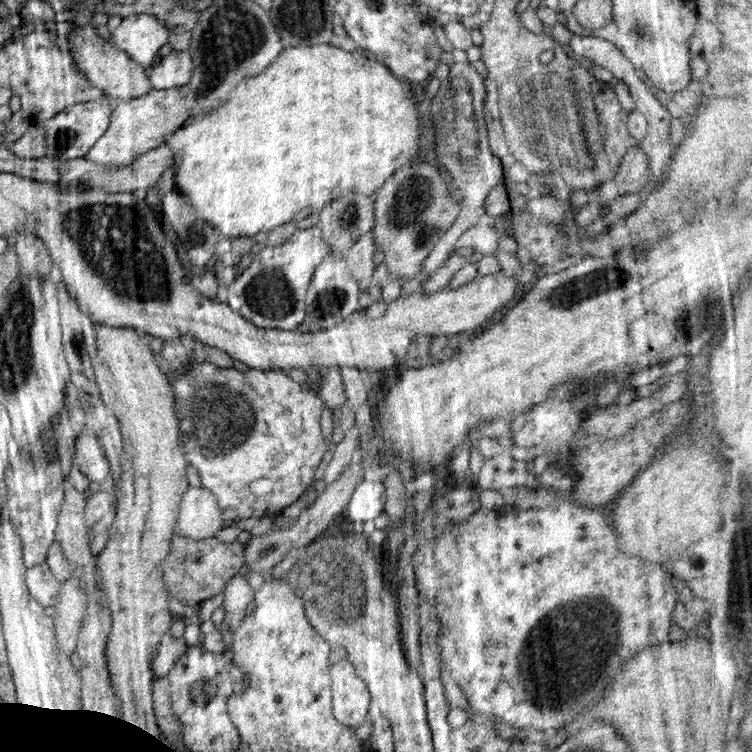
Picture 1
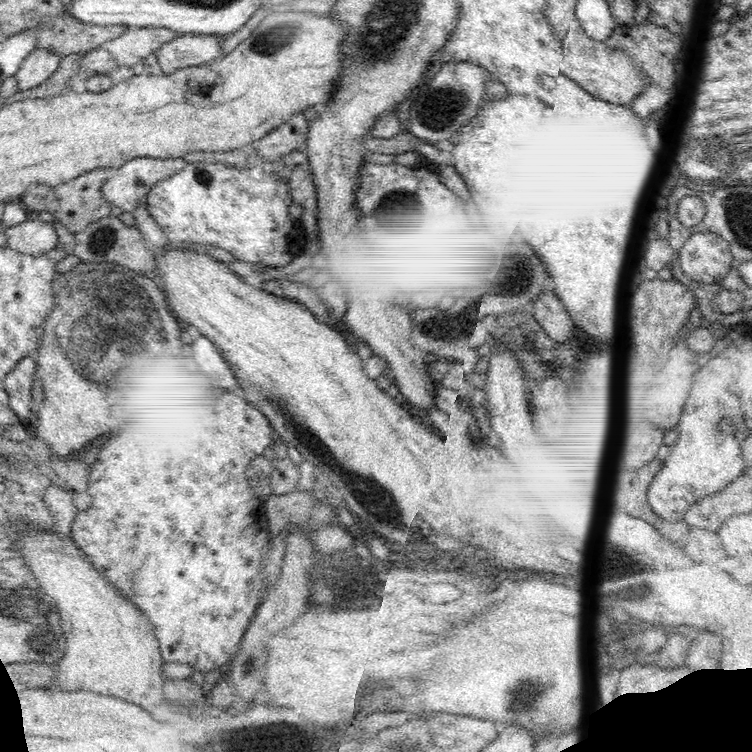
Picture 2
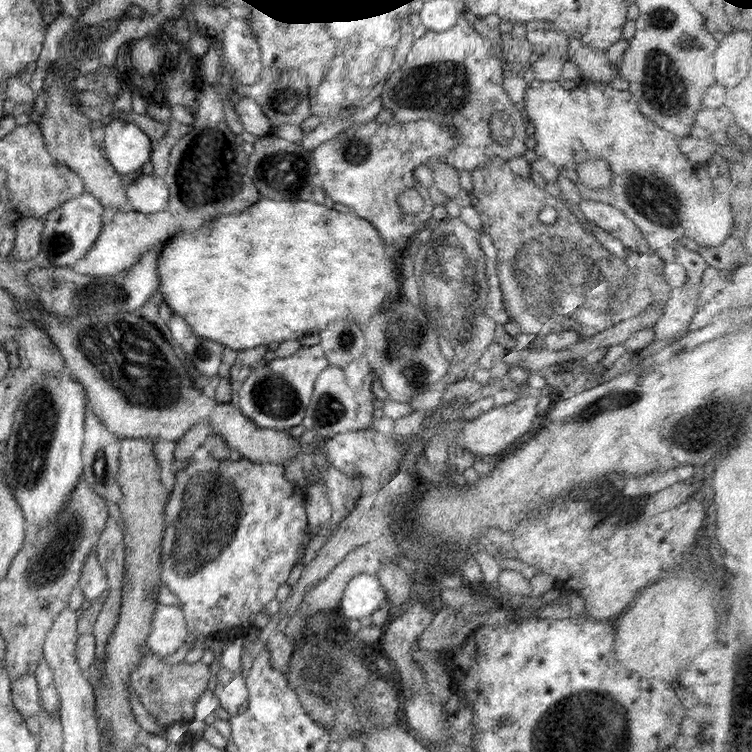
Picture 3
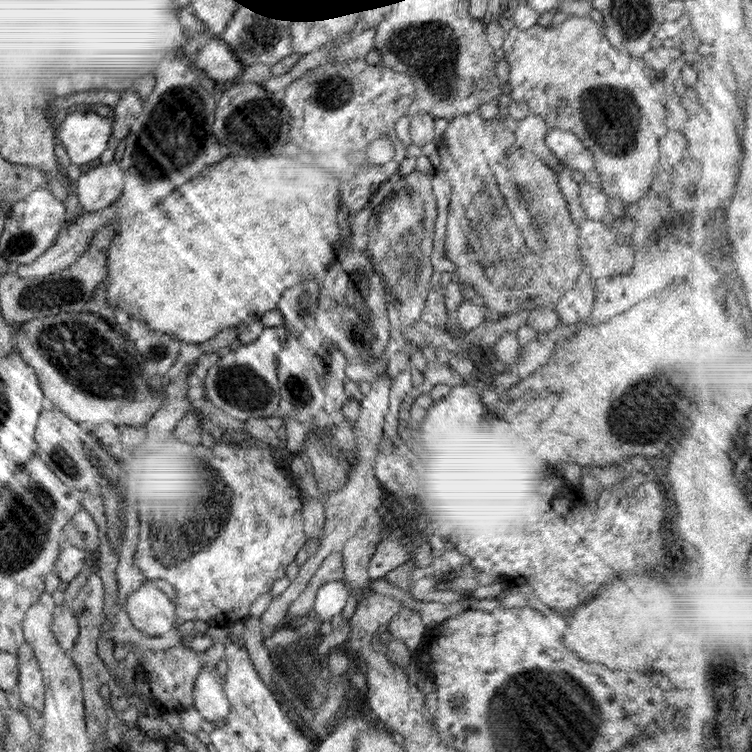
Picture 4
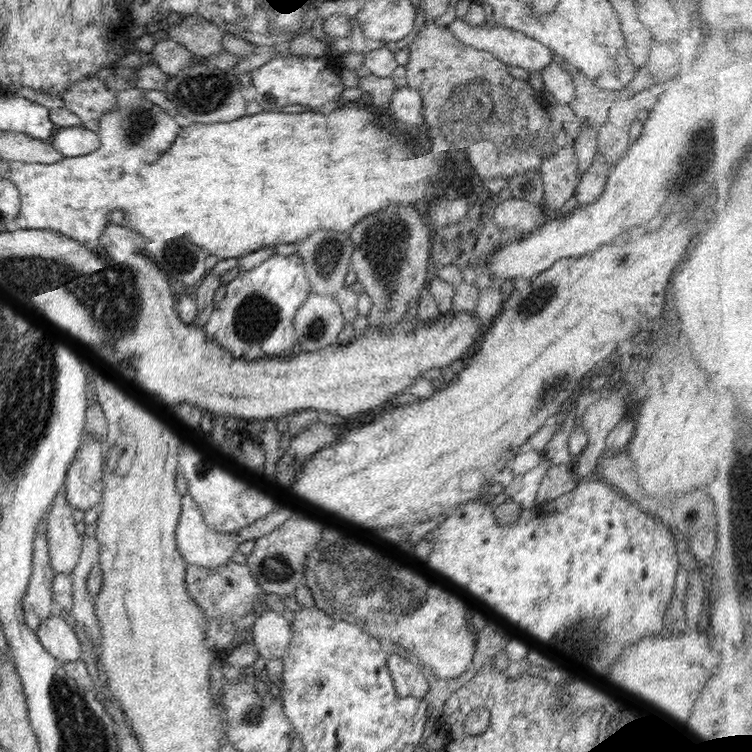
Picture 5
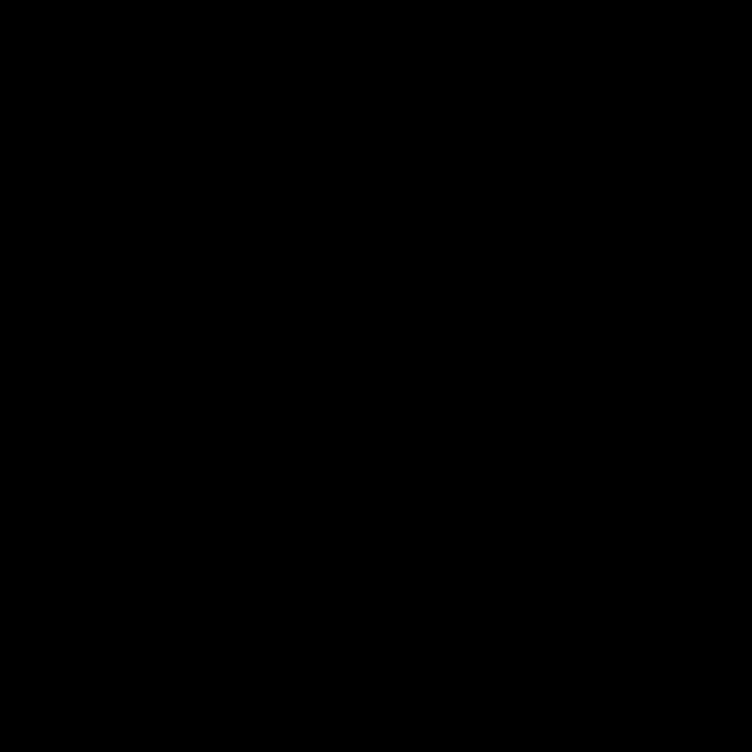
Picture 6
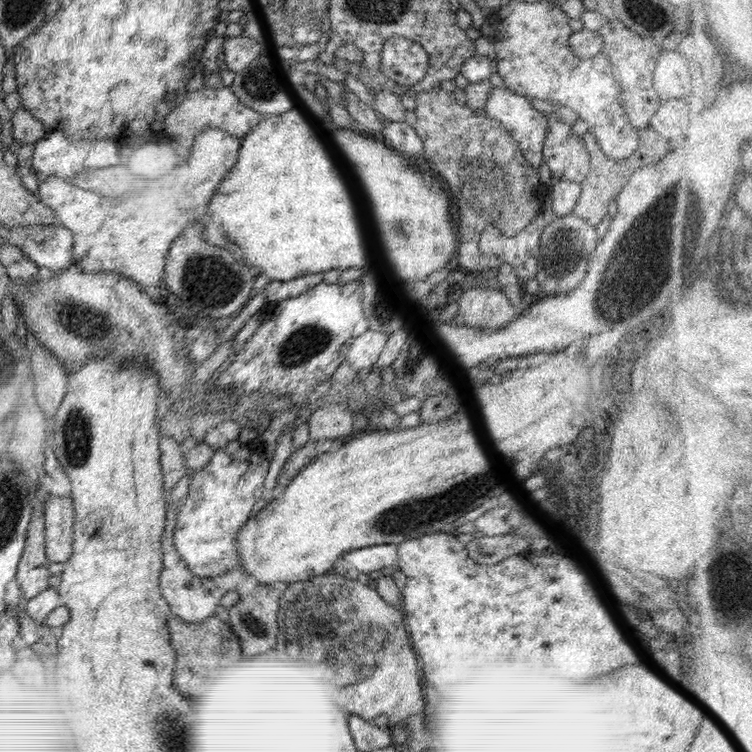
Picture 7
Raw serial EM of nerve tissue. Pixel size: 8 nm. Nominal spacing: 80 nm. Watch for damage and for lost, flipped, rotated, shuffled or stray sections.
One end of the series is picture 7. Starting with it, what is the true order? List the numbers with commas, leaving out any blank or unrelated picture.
7, 2, 5, 1, 3, 4

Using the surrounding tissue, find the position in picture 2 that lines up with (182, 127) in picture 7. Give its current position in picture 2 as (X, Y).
(631, 52)

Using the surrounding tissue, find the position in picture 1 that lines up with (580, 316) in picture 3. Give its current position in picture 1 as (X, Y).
(561, 178)

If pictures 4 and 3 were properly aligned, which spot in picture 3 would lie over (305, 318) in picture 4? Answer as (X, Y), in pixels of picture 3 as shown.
(345, 343)

